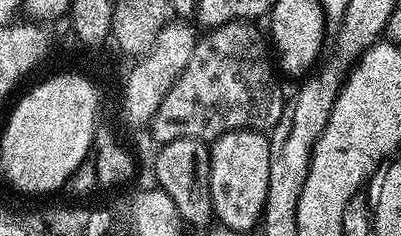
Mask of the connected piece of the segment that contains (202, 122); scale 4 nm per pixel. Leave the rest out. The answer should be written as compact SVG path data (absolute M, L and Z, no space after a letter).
M232 20L219 25L218 28L208 29L198 39L195 54L191 54L191 62L187 62L175 86L167 90L167 98L163 98L159 110L155 110L155 118L147 125L147 132L157 139L158 145L175 142L179 138L212 142L218 136L244 128L272 130L279 122L287 103L287 96L281 93L281 84L277 81L278 73L275 71L266 37L263 32L261 37L257 26L248 20Z

